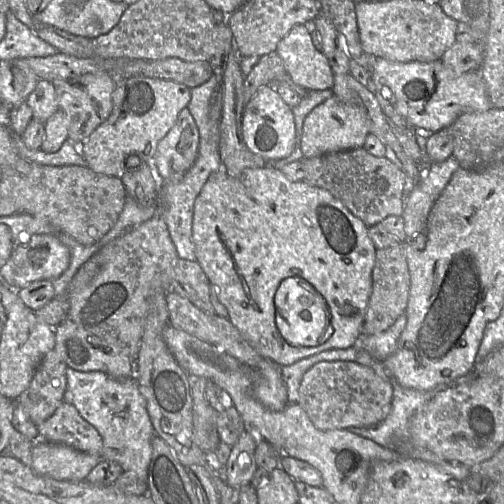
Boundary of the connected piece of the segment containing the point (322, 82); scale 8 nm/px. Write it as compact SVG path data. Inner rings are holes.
M307 25L294 26L278 43L276 53L296 85L311 90L332 90L334 73L328 59L312 43Z

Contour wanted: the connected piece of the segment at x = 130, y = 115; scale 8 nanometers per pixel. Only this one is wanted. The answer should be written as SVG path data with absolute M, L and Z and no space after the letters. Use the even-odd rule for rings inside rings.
M143 75L117 79L110 116L78 145L87 167L121 179L126 172L127 157L136 155L141 160L152 162L159 141L174 126L180 111L187 108L190 98L190 88L171 80Z

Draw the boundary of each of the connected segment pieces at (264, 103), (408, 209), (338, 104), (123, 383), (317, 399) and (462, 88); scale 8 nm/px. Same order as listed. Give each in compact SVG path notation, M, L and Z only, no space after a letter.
M273 85L261 86L246 104L241 134L249 150L268 163L287 158L296 149L298 142L292 108L282 100Z
M453 155L443 162L432 162L429 166L421 168L419 181L405 198L402 217L407 240L411 240L419 232L425 232L433 204L458 168L460 165Z
M331 96L314 107L305 117L299 149L303 157L310 158L336 151L361 148L368 134L369 120L365 111Z
M68 367L66 378L64 401L74 405L101 435L101 458L118 463L124 471L134 472L139 479L147 482L155 431L136 374L131 378L116 379L100 371L82 372Z
M321 361L304 374L298 404L320 430L374 427L390 413L393 385L372 368L353 361Z
M375 57L370 80L374 86L381 90L381 94L382 86L389 87L395 99L395 111L414 127L419 128L418 130L437 132L452 125L463 113L484 112L494 108L488 98L480 69L457 73L445 66L440 59L431 62L394 62L382 57Z

